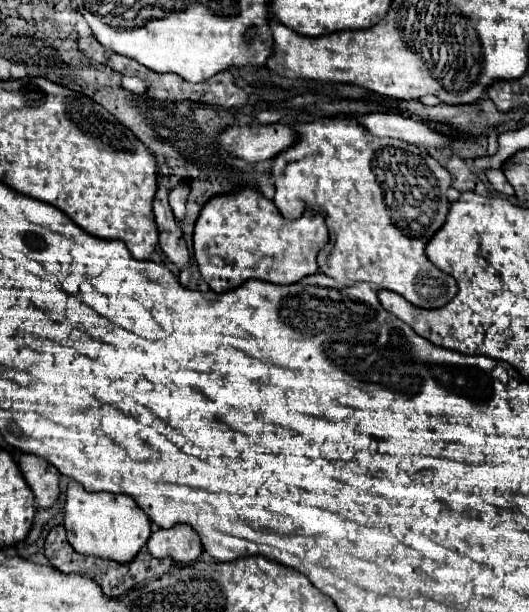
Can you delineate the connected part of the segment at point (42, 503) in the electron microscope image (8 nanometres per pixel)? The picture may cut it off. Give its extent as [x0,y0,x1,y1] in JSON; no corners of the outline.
[18,453,60,509]

